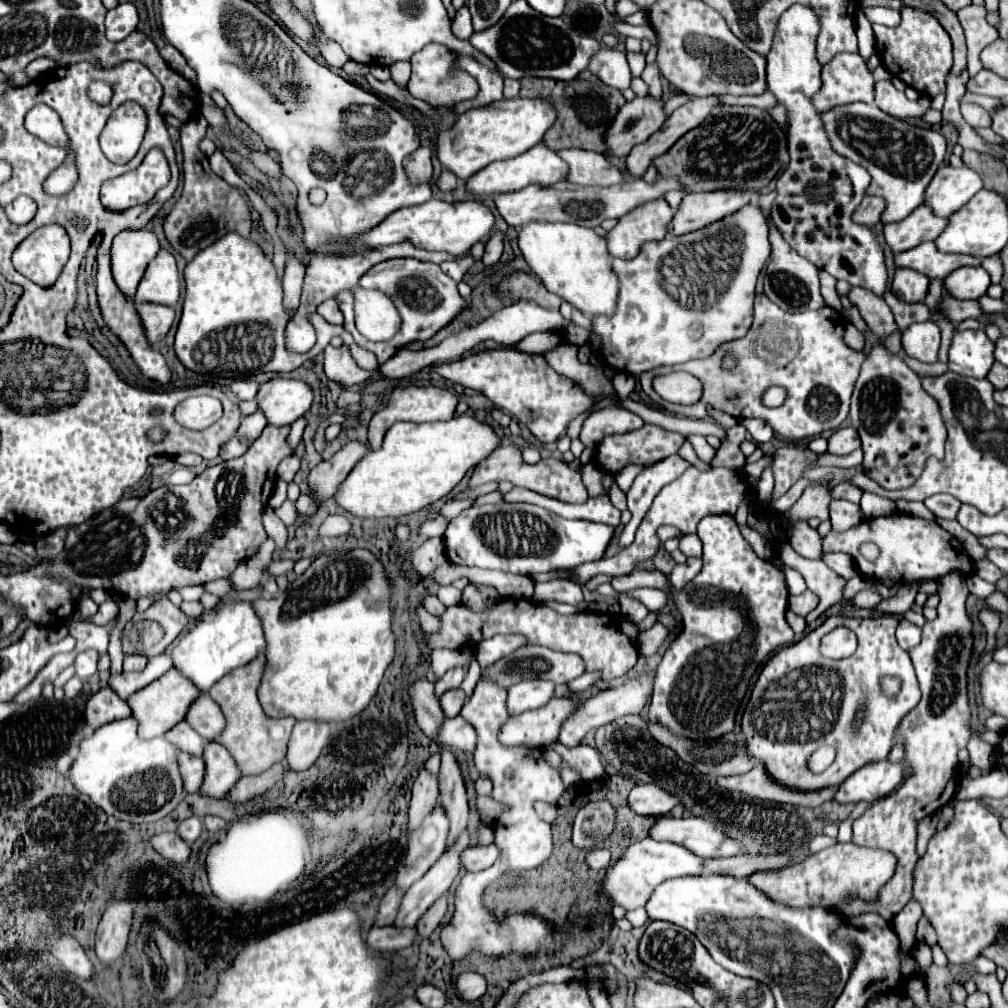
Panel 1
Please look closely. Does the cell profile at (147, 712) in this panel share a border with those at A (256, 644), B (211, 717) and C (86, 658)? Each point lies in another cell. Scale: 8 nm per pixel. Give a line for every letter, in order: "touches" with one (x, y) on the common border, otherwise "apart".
A: touches (190, 679)
B: touches (192, 704)
C: apart

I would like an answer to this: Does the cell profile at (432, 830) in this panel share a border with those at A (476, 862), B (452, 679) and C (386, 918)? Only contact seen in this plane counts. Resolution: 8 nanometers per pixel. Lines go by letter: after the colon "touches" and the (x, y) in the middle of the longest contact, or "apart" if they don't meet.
A: apart
B: apart
C: touches (400, 886)

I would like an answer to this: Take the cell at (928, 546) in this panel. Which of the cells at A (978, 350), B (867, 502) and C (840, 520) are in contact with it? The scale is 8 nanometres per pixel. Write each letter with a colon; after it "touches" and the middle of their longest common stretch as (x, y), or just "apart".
A: apart
B: touches (881, 516)
C: touches (848, 528)

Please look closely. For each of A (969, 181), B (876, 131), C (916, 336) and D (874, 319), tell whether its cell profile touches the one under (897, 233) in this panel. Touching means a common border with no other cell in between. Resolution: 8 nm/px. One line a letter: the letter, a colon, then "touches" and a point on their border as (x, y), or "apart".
A: touches (935, 211)
B: touches (905, 217)
C: apart
D: apart

